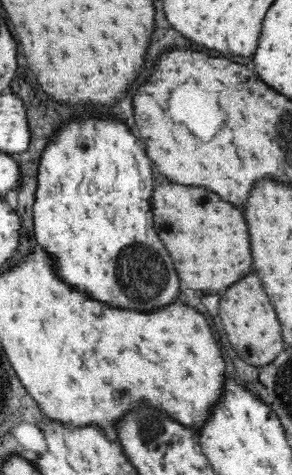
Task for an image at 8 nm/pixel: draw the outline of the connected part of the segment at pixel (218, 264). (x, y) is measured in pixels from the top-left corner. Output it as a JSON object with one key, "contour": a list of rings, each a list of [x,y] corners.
{"contour":[[[162,174],[155,181],[150,199],[152,213],[156,215],[154,227],[162,231],[160,239],[170,251],[186,287],[220,291],[250,273],[248,232],[240,209],[206,187],[170,183]]]}

